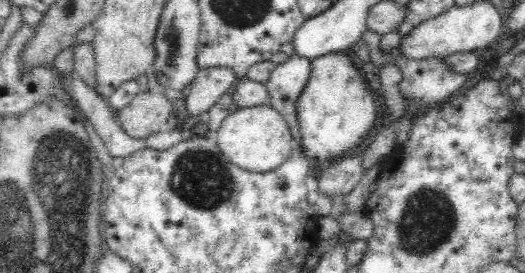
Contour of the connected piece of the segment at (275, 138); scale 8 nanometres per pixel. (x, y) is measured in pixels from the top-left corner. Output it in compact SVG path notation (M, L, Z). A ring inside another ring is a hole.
M269 104L235 110L221 123L214 139L223 157L251 172L275 170L291 155L293 144L287 121Z

